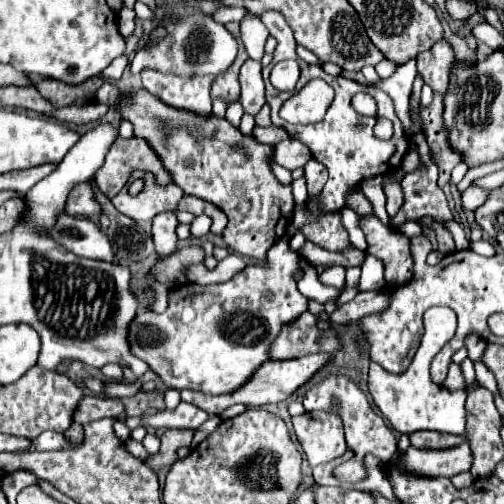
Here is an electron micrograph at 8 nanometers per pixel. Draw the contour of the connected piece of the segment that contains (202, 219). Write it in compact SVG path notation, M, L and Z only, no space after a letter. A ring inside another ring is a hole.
M204 214L202 216L196 216L194 220L192 220L192 224L190 224L190 234L194 236L194 238L204 238L206 234L208 234L208 230L210 230L210 218L206 218Z

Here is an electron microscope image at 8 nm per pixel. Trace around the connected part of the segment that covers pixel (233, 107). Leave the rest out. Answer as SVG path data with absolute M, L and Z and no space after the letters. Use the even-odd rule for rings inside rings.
M236 98L236 100L230 100L230 102L226 104L226 120L232 122L234 126L240 124L242 114L244 114L244 110L242 110L242 104L238 102L238 98Z

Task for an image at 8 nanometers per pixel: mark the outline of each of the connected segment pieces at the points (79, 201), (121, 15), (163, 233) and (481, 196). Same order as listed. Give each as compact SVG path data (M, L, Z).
M88 182L74 186L74 190L70 190L70 198L66 200L66 214L70 216L100 216L100 204L94 200L92 188Z
M122 8L120 12L118 12L118 30L120 30L120 34L122 36L130 36L132 34L132 30L134 30L134 10L130 10L130 8Z
M162 212L154 218L152 222L152 236L154 236L154 244L156 244L156 252L162 256L170 256L176 248L176 228L178 220L176 220L176 212Z
M470 186L470 188L462 194L462 208L464 208L464 210L476 210L486 198L488 198L488 190Z

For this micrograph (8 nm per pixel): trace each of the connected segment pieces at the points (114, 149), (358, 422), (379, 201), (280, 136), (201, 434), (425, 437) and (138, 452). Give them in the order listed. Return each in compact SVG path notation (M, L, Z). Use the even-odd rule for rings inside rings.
M116 138L94 178L101 192L112 199L124 188L134 170L154 174L158 186L170 184L170 174L142 138Z
M328 374L322 382L318 382L316 386L312 386L306 396L302 398L304 408L310 410L326 410L330 406L332 394L342 400L342 422L344 422L344 430L346 430L346 442L348 448L354 450L356 454L364 456L364 454L374 454L376 458L380 458L382 462L388 462L396 450L398 450L398 440L394 436L394 432L386 426L384 418L378 416L374 412L374 408L370 406L370 400L366 398L364 390L360 388L360 384L356 384L354 380L350 380L350 376L342 376L342 374Z
M378 175L361 182L360 188L367 199L372 203L375 216L377 216L386 227L390 227L390 216L384 208L383 176Z
M254 126L252 130L252 136L262 142L262 144L270 144L270 146L276 146L278 142L286 140L288 134L284 128L278 128L278 126L268 126L268 128L262 128L262 126Z
M211 415L209 419L200 428L196 429L190 448L196 448L204 438L210 435L222 422L221 417Z
M418 430L418 432L410 434L410 442L414 448L448 448L448 446L462 444L464 438L458 438L456 434Z
M126 440L126 450L134 456L134 458L138 458L138 460L142 460L142 462L148 462L148 458L152 456L150 452L146 452L144 450L144 446L142 446L142 442L136 442L136 440Z

